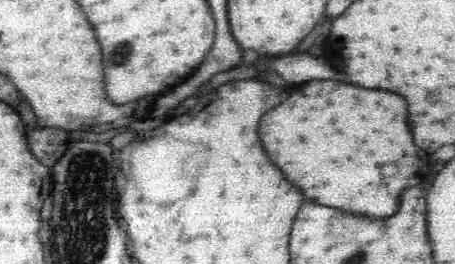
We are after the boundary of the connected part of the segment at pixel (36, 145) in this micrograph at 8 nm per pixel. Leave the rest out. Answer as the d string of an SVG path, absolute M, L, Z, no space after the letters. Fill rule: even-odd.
M58 127L45 130L38 128L36 131L26 131L26 135L34 155L49 168L66 153L71 143L66 137L66 131Z

